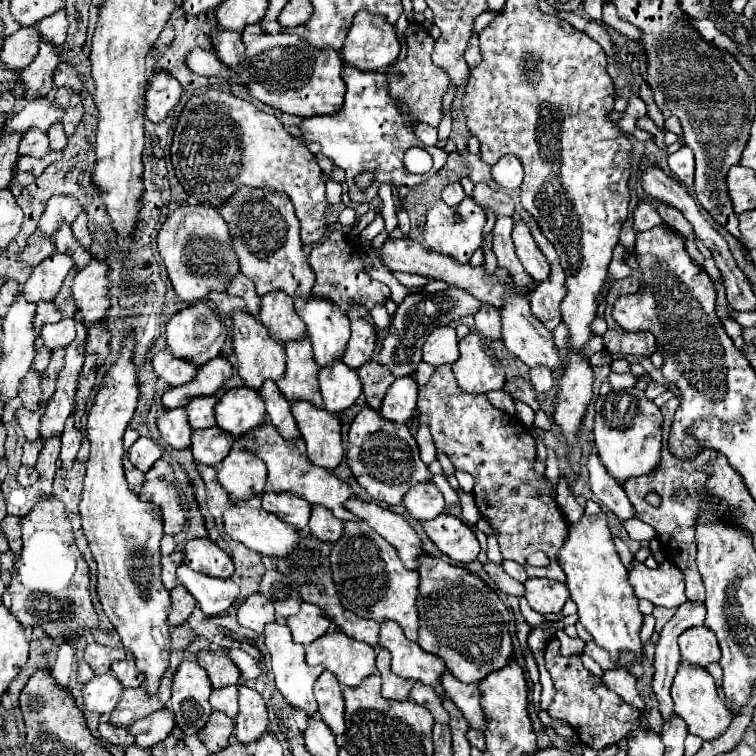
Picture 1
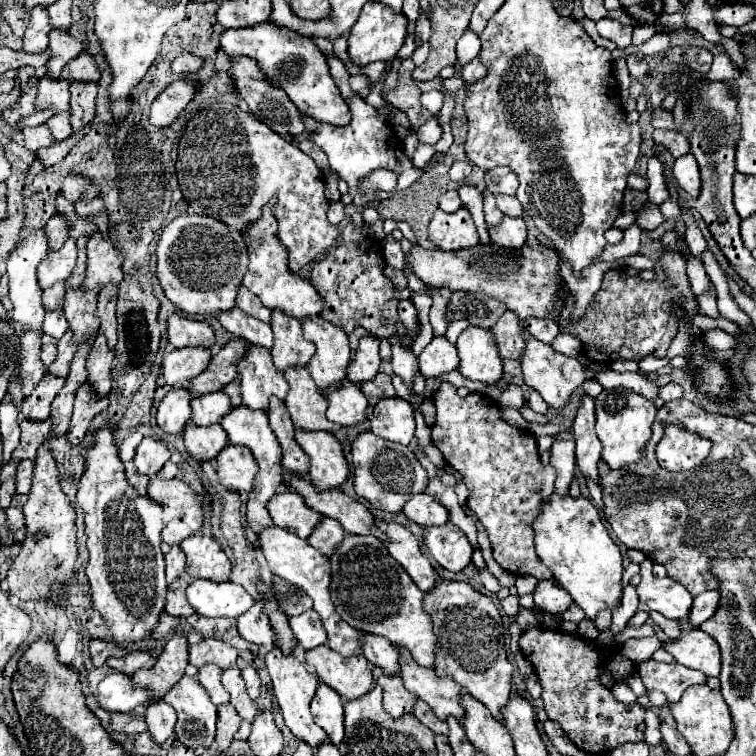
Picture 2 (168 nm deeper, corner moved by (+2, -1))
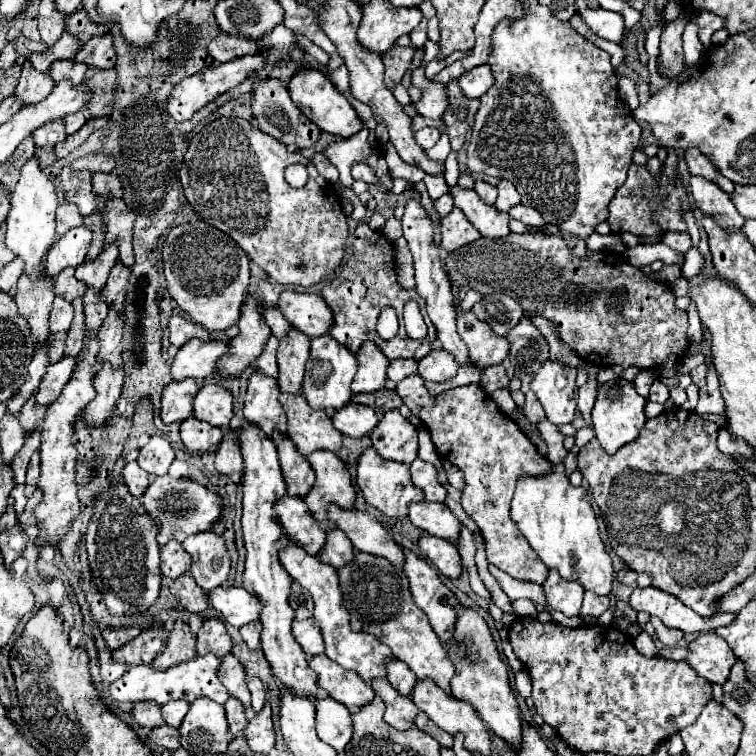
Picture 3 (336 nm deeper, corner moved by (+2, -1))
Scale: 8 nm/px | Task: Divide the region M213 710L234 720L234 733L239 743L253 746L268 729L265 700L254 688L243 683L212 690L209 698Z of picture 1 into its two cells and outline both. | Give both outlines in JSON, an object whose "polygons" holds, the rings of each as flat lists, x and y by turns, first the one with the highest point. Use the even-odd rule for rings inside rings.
{"polygons":[[[239,686,238,715,234,721,234,733,239,743,253,746,268,729,268,712,265,700,254,688]],[[240,684,230,685,226,688,212,690,209,702,213,710,225,713,226,716,235,721,239,710,239,686]]]}

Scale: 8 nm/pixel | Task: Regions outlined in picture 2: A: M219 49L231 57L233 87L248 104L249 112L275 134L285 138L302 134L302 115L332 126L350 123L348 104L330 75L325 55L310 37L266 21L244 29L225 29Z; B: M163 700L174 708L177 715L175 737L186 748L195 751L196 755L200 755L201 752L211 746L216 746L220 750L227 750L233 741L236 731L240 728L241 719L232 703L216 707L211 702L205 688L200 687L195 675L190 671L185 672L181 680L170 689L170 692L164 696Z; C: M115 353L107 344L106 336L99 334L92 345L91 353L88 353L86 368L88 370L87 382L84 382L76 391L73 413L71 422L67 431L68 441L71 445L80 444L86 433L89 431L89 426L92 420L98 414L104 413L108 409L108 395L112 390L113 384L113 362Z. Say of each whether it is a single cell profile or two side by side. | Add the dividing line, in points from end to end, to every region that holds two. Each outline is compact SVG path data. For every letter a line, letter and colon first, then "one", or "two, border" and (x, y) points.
A: two, border (231, 57), (244, 55), (252, 58), (265, 77), (273, 85), (280, 86), (303, 114)
B: two, border (217, 707), (216, 726), (214, 745)
C: two, border (87, 382), (99, 395), (106, 397)

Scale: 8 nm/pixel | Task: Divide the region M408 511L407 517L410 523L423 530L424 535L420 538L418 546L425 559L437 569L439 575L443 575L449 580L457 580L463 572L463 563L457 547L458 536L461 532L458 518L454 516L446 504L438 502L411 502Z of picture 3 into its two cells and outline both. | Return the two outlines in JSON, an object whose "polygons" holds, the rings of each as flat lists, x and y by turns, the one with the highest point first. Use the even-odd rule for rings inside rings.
{"polygons":[[[411,502,407,517,413,526,423,530,424,534,444,538,457,543,461,524,450,508,438,502]],[[424,534,418,542,423,556,435,569,439,575,443,575,449,580,457,580,463,572,463,563,458,552,457,543]]]}

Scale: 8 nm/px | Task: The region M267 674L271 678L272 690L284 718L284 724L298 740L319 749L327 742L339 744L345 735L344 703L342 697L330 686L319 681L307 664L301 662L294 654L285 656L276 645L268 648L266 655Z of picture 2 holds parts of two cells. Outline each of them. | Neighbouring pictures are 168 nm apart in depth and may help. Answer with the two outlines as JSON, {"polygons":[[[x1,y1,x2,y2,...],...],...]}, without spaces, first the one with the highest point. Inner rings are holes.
{"polygons":[[[276,645,268,648,265,661,267,674,271,678,272,690,274,690,274,696,284,718,284,724,298,740,305,742,313,749,319,749,320,745,329,741,324,730,313,722,310,711,310,704,318,689,319,678,310,671,305,661,301,662,294,654,285,656]],[[319,681,310,711,313,722,328,735,328,742,339,747,345,735,342,697,336,691,332,691,330,686]]]}

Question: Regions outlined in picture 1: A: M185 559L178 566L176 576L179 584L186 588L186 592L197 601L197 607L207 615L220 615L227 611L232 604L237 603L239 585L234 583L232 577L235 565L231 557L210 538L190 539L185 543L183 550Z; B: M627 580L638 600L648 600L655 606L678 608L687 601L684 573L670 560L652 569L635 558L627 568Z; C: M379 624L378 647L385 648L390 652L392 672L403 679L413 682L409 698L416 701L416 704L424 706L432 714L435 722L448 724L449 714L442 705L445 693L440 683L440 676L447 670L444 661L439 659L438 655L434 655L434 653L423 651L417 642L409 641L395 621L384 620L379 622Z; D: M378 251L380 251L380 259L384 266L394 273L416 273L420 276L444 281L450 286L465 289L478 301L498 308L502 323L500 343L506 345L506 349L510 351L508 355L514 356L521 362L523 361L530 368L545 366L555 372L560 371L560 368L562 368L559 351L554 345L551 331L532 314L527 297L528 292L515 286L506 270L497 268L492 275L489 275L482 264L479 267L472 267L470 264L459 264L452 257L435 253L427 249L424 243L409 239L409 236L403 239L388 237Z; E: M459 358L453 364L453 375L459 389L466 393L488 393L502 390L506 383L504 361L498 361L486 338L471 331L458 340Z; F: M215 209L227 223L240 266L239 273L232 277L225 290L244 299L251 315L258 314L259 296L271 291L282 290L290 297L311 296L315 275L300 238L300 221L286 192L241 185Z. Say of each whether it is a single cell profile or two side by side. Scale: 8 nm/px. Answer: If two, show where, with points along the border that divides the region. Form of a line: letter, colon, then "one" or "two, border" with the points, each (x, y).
A: two, border (183, 563), (185, 562), (194, 570), (206, 575), (228, 578)
B: one
C: two, border (413, 682), (419, 680), (429, 684), (442, 698)
D: two, border (526, 296), (508, 285), (504, 289), (502, 304), (498, 308)
E: one
F: two, border (239, 272), (253, 282), (254, 290), (259, 295)

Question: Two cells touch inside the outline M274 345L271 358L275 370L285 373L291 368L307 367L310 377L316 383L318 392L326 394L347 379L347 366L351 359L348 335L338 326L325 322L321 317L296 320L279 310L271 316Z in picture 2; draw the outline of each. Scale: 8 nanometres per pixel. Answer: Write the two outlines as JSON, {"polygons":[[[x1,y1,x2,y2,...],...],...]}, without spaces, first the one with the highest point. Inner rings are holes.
{"polygons":[[[279,310,271,316,274,345,271,358,275,370,285,373,291,368,307,367,315,354,315,345,303,336,301,321]],[[319,316,301,320,301,328,304,338,315,345,315,354,307,364,308,373,318,392,326,394,347,379,351,359,348,335]]]}

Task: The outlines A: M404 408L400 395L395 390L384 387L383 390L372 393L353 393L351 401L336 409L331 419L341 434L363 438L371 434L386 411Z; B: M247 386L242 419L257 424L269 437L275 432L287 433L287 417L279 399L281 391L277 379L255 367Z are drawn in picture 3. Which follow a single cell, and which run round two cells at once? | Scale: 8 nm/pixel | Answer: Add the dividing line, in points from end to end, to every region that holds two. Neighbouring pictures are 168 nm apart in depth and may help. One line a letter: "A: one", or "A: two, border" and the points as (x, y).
A: two, border (351, 401), (368, 405), (379, 417)
B: one

